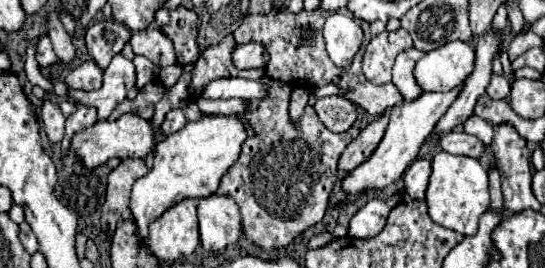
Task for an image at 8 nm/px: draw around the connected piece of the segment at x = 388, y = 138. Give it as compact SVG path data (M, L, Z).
M463 85L451 89L449 93L421 93L421 97L417 97L413 101L405 101L397 109L391 109L391 119L389 119L383 141L375 149L373 157L369 161L365 161L365 165L359 165L349 177L345 177L343 189L347 193L355 195L355 193L367 193L367 191L383 189L383 187L395 183L405 173L405 169L417 159L419 147L431 135L433 127L445 115L445 111L451 107L451 103L459 97L461 89L463 89Z

